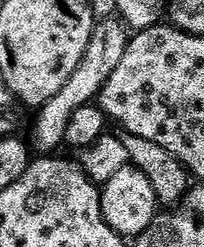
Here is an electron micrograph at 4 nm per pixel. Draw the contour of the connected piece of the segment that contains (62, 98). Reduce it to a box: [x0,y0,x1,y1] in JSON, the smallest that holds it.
[31,18,130,154]

